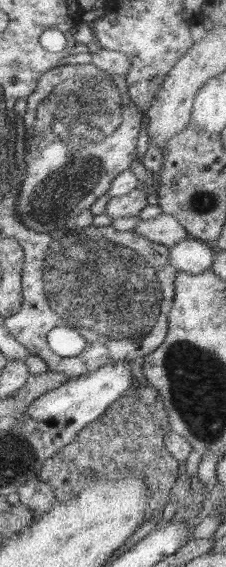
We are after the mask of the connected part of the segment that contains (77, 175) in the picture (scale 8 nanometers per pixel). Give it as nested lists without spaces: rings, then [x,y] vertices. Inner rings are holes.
[[[65,64],[43,73],[33,93],[27,97],[28,109],[21,117],[25,133],[26,174],[19,188],[16,215],[29,229],[47,233],[62,227],[75,229],[75,218],[109,191],[111,182],[131,167],[136,158],[137,138],[144,112],[128,94],[125,75],[107,73],[91,64]]]

